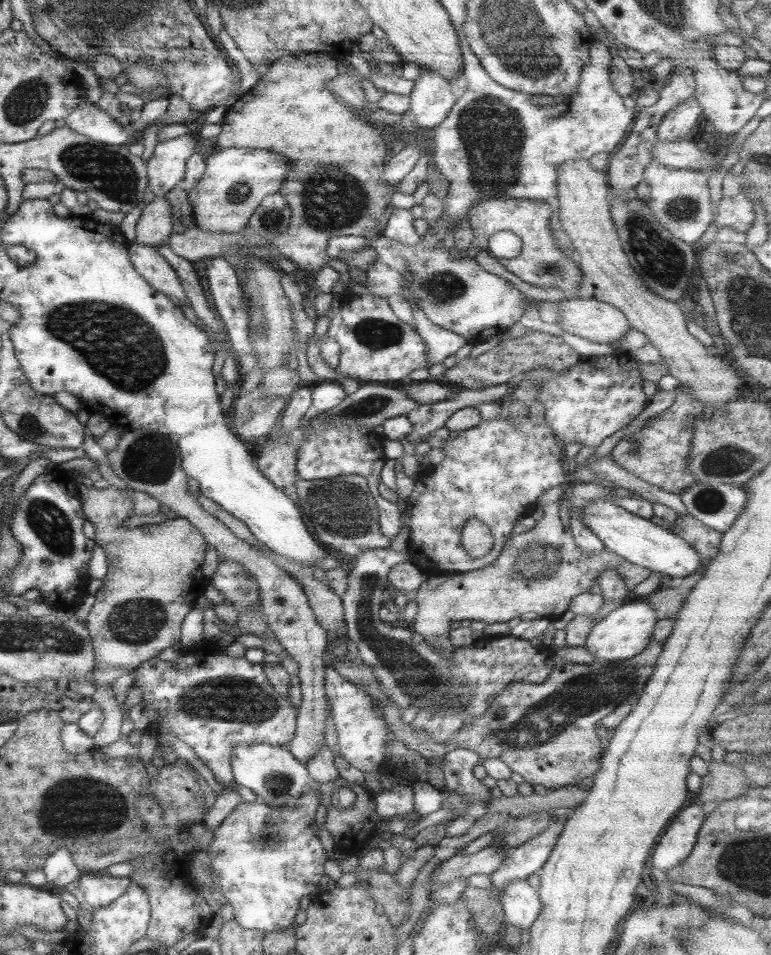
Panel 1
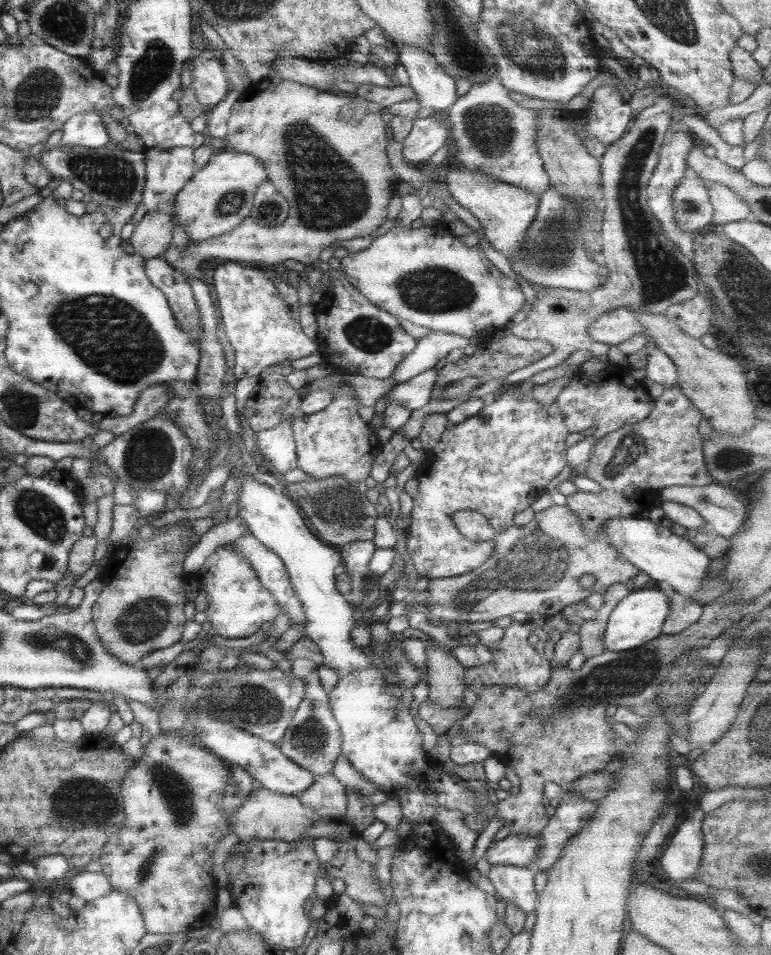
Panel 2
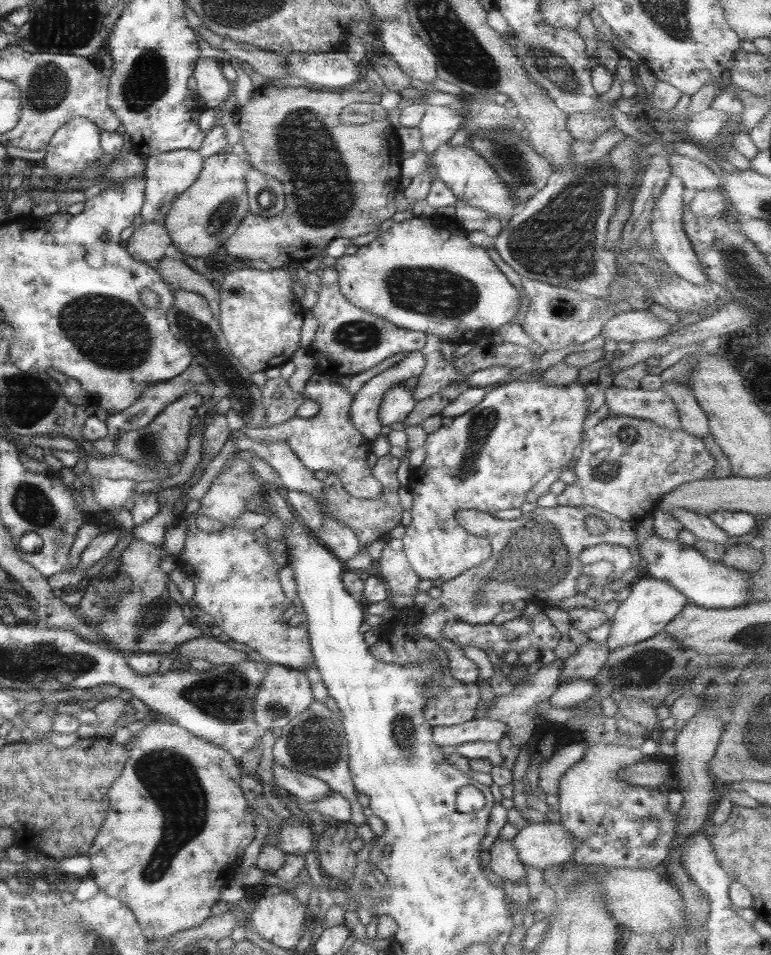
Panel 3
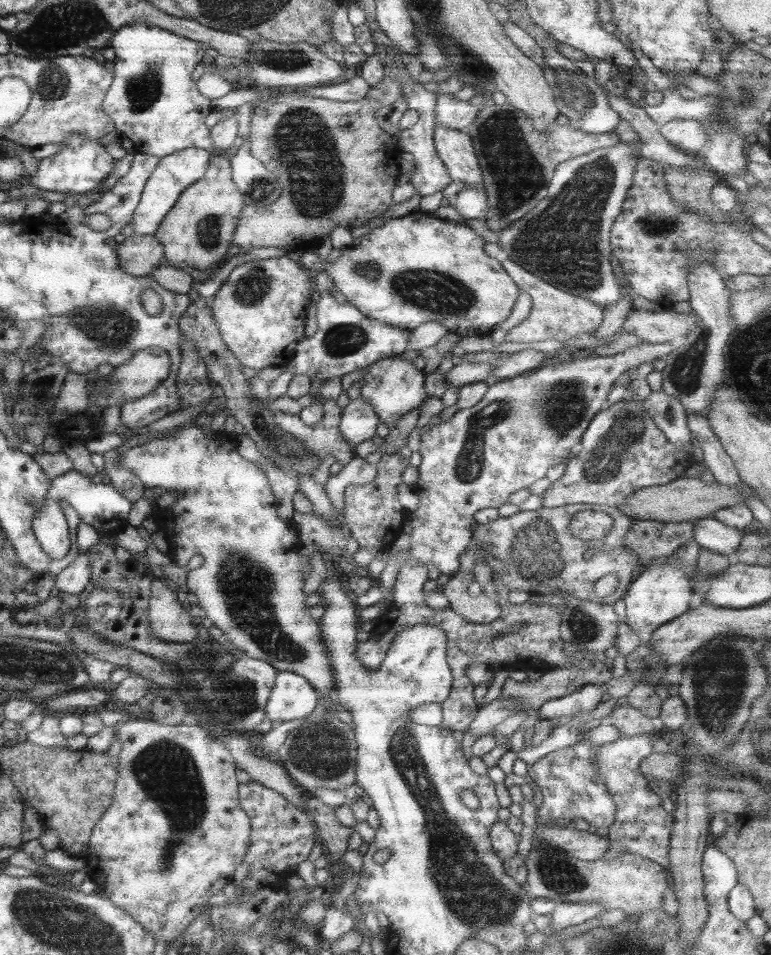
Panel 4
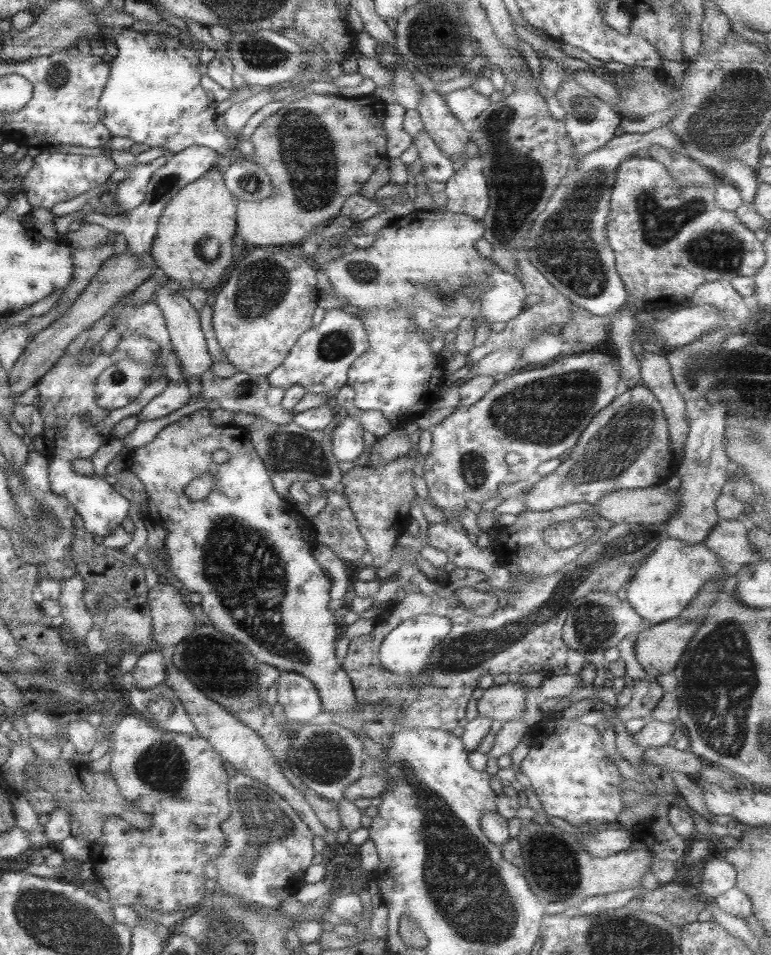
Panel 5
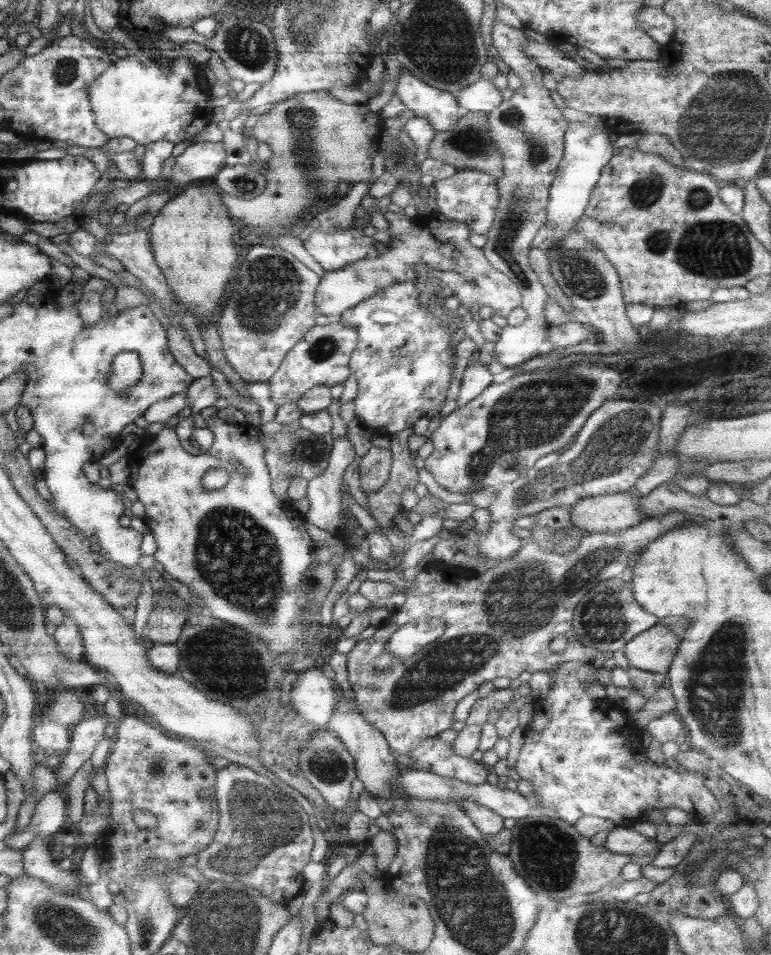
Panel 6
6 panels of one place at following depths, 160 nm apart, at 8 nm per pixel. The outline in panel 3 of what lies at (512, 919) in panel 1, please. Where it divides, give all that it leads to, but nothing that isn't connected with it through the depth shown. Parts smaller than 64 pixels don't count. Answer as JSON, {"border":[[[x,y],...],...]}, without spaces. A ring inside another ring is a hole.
{"border":[[[495,838],[489,847],[489,869],[499,876],[502,881],[523,881],[525,878],[524,865],[517,859],[515,848],[510,841]]]}

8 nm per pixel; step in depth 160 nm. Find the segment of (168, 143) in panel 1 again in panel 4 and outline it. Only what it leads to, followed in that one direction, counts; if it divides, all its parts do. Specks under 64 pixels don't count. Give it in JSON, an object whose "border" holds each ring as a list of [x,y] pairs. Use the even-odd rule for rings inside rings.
{"border":[[[189,147],[159,159],[143,185],[139,202],[129,222],[133,226],[133,234],[152,235],[159,226],[160,220],[163,220],[163,216],[175,204],[181,191],[203,176],[212,155],[201,148]]]}

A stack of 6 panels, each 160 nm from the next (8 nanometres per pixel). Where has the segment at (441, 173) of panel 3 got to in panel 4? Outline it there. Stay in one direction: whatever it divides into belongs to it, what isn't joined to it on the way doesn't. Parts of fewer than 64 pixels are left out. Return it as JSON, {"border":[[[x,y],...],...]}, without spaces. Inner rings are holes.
{"border":[[[435,124],[432,134],[437,157],[443,162],[448,179],[466,186],[482,186],[482,176],[470,136],[462,130]]]}

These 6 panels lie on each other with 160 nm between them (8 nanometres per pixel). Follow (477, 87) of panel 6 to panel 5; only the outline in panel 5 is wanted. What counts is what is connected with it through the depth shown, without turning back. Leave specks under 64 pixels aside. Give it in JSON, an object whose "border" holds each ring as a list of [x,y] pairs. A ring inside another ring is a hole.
{"border":[[[469,87],[456,89],[442,96],[448,111],[462,124],[474,120],[490,103],[487,96],[483,96]]]}

